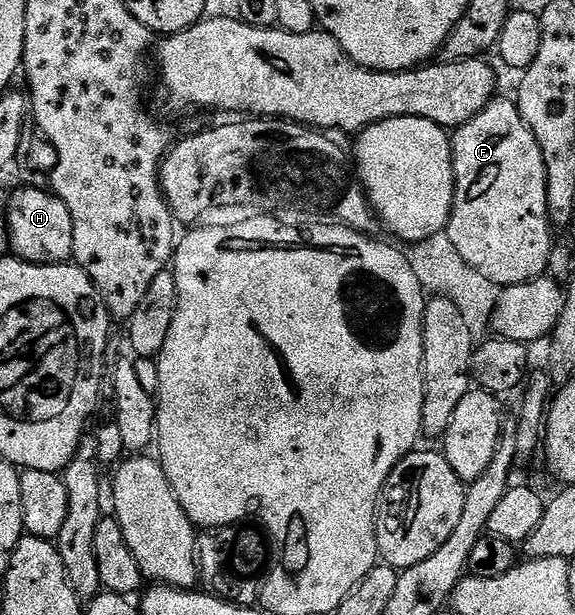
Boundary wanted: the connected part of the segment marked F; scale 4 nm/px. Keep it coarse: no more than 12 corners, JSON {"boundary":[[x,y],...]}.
{"boundary":[[515,100],[454,129],[445,235],[498,286],[551,263],[545,158]]}

